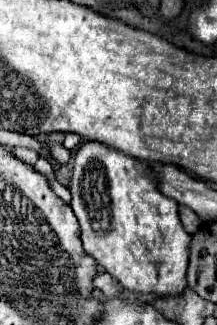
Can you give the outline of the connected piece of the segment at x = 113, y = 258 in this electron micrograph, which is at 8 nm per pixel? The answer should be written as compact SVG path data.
M82 141L72 163L70 193L70 207L80 223L84 251L90 253L104 267L104 271L110 273L126 291L154 291L160 295L180 295L184 291L192 237L186 233L180 221L178 203L160 191L158 175L148 163L128 157L122 151L110 149L104 143Z

